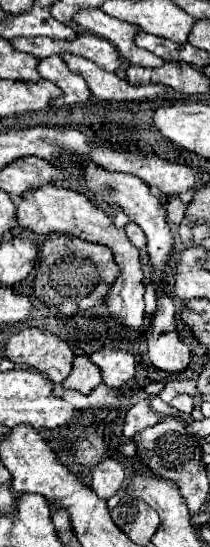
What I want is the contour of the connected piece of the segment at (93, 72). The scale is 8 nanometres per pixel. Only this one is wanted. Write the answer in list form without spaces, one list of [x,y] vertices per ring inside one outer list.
[[[60,54],[60,58],[66,62],[66,66],[70,68],[70,72],[80,74],[92,96],[100,98],[100,100],[112,100],[112,102],[120,102],[120,100],[144,100],[144,98],[154,98],[160,96],[164,92],[168,92],[170,88],[164,88],[162,84],[130,84],[124,78],[102,70],[100,66],[96,66],[94,62],[80,58],[76,54]]]

